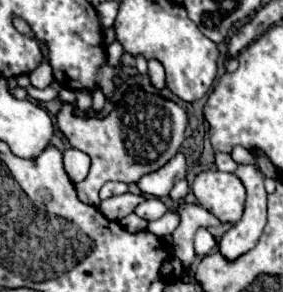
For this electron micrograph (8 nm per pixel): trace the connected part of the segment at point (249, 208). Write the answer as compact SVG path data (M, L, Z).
M239 165L235 175L247 189L247 201L241 221L231 225L221 239L221 253L225 259L237 259L249 251L261 237L261 231L267 223L267 191L263 185L263 173L257 165Z

